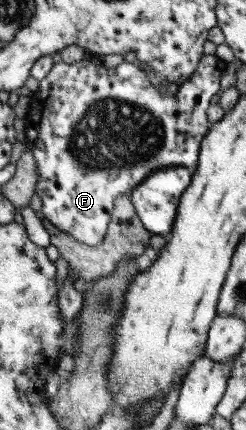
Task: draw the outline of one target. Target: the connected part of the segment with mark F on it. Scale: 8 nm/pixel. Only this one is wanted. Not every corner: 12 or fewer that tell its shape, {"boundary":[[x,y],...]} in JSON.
{"boundary":[[56,61],[23,118],[52,226],[98,245],[114,198],[195,167],[224,63],[180,86]]}

